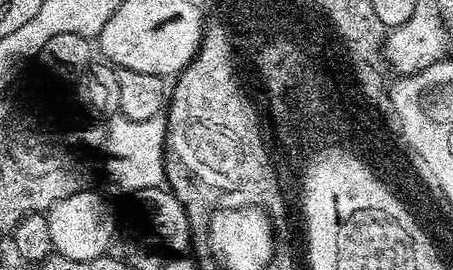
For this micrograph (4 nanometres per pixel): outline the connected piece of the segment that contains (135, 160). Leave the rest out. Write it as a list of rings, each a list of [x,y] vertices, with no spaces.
[[[118,113],[108,118],[105,131],[105,149],[107,145],[109,153],[107,171],[117,190],[135,195],[141,190],[158,188],[164,182],[163,147],[166,141],[166,120],[162,116],[135,121]]]

